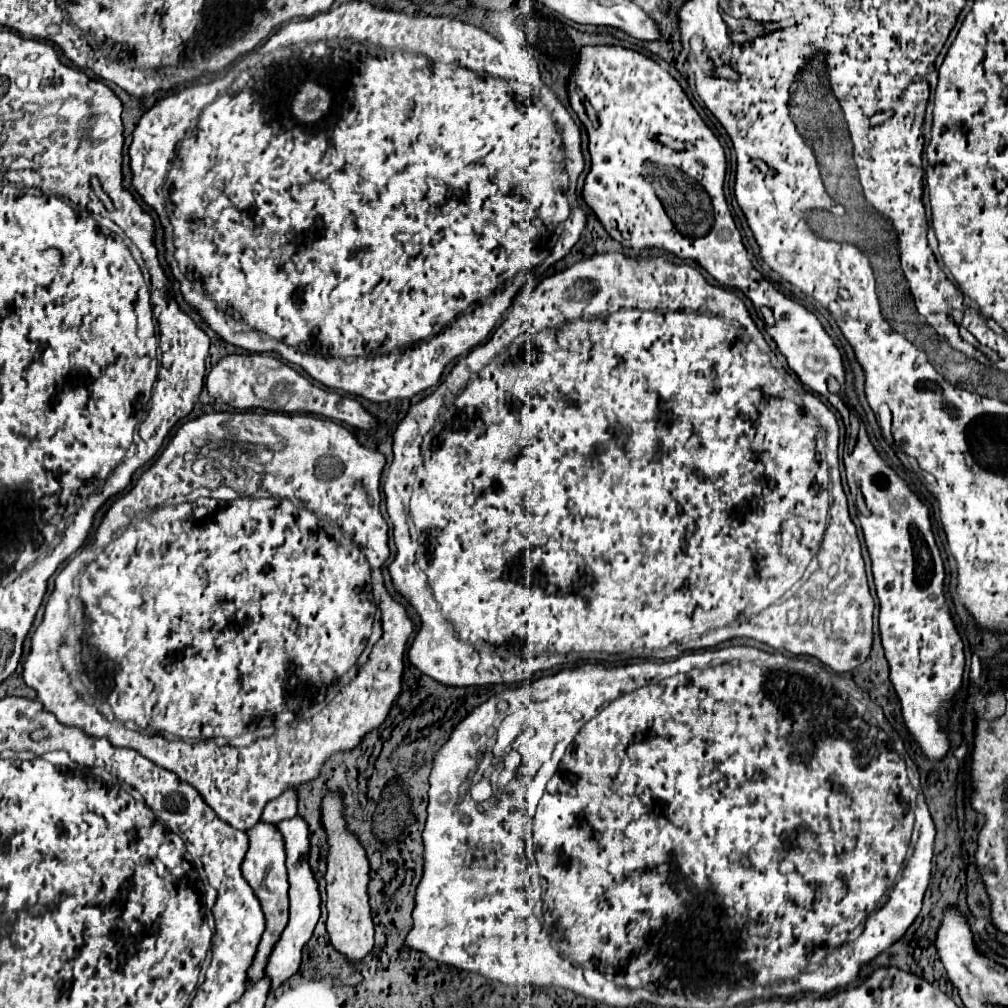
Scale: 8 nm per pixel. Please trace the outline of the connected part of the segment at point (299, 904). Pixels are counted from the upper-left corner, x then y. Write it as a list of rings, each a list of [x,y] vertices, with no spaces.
[[[295,816],[291,820],[283,820],[283,824],[277,824],[277,830],[281,832],[285,840],[285,854],[287,854],[287,872],[289,872],[289,922],[279,938],[279,942],[273,946],[267,966],[265,966],[265,978],[271,984],[271,992],[287,982],[291,976],[299,972],[301,964],[301,950],[313,936],[313,928],[319,920],[319,892],[317,892],[317,882],[313,878],[313,872],[307,864],[307,852],[309,852],[309,830],[307,824],[301,816]]]

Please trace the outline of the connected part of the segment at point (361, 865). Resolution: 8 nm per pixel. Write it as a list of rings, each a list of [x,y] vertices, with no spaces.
[[[331,792],[323,800],[323,824],[329,834],[329,858],[327,858],[327,932],[337,952],[341,952],[349,964],[361,962],[373,950],[373,922],[367,898],[369,862],[363,846],[345,828],[341,794]]]

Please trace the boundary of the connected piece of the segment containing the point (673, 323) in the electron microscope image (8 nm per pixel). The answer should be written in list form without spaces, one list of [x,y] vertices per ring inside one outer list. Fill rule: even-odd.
[[[611,252],[611,254],[595,254],[595,256],[591,256],[591,258],[587,258],[587,260],[581,260],[581,262],[577,262],[577,264],[573,264],[573,266],[569,266],[569,268],[567,268],[567,270],[563,270],[563,272],[559,272],[559,274],[555,274],[555,276],[549,276],[549,278],[545,278],[545,280],[543,280],[543,282],[541,282],[541,284],[539,284],[539,286],[537,286],[537,288],[535,288],[535,290],[533,290],[533,292],[531,292],[531,296],[529,296],[529,302],[527,302],[527,304],[519,304],[519,302],[517,302],[517,300],[513,300],[513,306],[511,306],[511,308],[509,308],[509,310],[507,310],[507,316],[505,316],[505,320],[503,320],[503,324],[501,324],[501,326],[499,326],[499,328],[497,328],[497,330],[495,330],[495,334],[493,334],[493,336],[491,336],[491,338],[489,338],[489,340],[487,340],[487,342],[485,342],[485,344],[481,344],[481,346],[477,346],[477,348],[473,348],[473,352],[469,352],[469,354],[467,354],[467,356],[465,356],[465,358],[463,358],[463,360],[459,360],[459,362],[457,362],[457,364],[455,364],[455,366],[453,366],[453,370],[451,370],[451,372],[449,372],[449,374],[447,374],[447,378],[445,378],[445,380],[443,380],[443,382],[441,382],[441,384],[439,384],[439,386],[437,386],[437,390],[435,390],[435,392],[433,392],[433,394],[429,394],[429,396],[427,396],[427,398],[423,398],[423,400],[421,400],[421,402],[417,402],[417,404],[415,404],[415,406],[411,406],[411,408],[409,408],[409,412],[407,412],[407,416],[405,416],[405,418],[403,418],[403,420],[401,420],[401,422],[399,422],[399,426],[397,426],[397,430],[395,430],[395,434],[393,434],[393,438],[395,438],[395,444],[393,444],[393,452],[395,452],[395,458],[393,458],[393,464],[391,464],[391,468],[389,468],[389,474],[387,474],[387,480],[385,480],[385,486],[383,486],[383,488],[385,488],[385,496],[387,496],[387,510],[389,510],[389,518],[391,518],[391,522],[393,522],[393,532],[395,532],[395,534],[393,534],[393,536],[395,536],[395,546],[397,546],[397,556],[395,556],[395,560],[393,560],[393,564],[391,564],[391,566],[389,566],[389,572],[391,572],[391,578],[393,578],[393,584],[395,584],[395,588],[397,588],[397,592],[401,592],[401,594],[403,594],[403,596],[407,596],[407,600],[409,600],[409,602],[411,602],[411,604],[413,604],[413,608],[415,608],[415,610],[417,610],[417,612],[419,612],[419,616],[421,616],[421,630],[419,630],[419,632],[417,632],[417,636],[415,636],[415,640],[413,640],[413,644],[411,644],[411,650],[409,650],[409,660],[411,660],[411,664],[413,664],[413,666],[417,666],[417,668],[419,668],[419,670],[421,670],[421,672],[423,672],[423,674],[427,674],[427,676],[431,676],[431,678],[435,678],[435,680],[437,680],[437,682],[441,682],[441,684],[447,684],[447,686],[487,686],[487,684],[517,684],[517,682],[523,682],[523,680],[531,680],[531,678],[533,678],[533,676],[535,676],[535,674],[539,674],[539,672],[545,672],[545,670],[549,670],[549,668],[555,668],[555,666],[561,666],[561,664],[567,664],[567,662],[569,662],[569,664],[573,664],[573,662],[579,662],[579,660],[593,660],[593,662],[611,662],[611,658],[613,658],[613,660],[615,660],[615,654],[621,654],[621,656],[633,656],[633,658],[661,658],[661,660],[667,660],[667,658],[675,658],[675,656],[679,656],[679,654],[683,654],[683,652],[693,652],[693,650],[705,650],[705,648],[711,648],[711,646],[717,646],[717,645],[718,645],[718,644],[721,644],[721,642],[727,642],[727,640],[733,640],[733,638],[751,638],[751,640],[757,640],[757,642],[763,642],[763,644],[767,644],[767,646],[771,646],[771,648],[775,648],[775,650],[783,650],[783,652],[789,652],[789,654],[793,654],[793,656],[813,656],[813,658],[817,658],[817,660],[819,660],[819,662],[823,662],[823,664],[827,664],[827,666],[831,666],[831,668],[833,668],[833,670],[835,670],[835,672],[851,672],[851,670],[855,670],[855,668],[857,668],[857,666],[861,666],[861,664],[863,664],[863,662],[865,662],[865,660],[867,660],[867,656],[869,656],[869,652],[871,652],[871,644],[873,644],[873,608],[875,608],[875,604],[873,604],[873,598],[871,598],[871,594],[869,594],[869,586],[867,586],[867,574],[865,574],[865,562],[863,562],[863,556],[861,556],[861,544],[859,544],[859,538],[857,538],[857,528],[855,528],[855,524],[853,524],[853,522],[851,522],[851,518],[849,518],[849,510],[847,510],[847,498],[845,498],[845,492],[843,492],[843,486],[841,486],[841,476],[839,476],[839,456],[838,456],[838,446],[839,446],[839,426],[838,426],[838,423],[837,423],[837,419],[836,419],[836,417],[835,417],[835,414],[833,414],[833,412],[831,412],[831,410],[829,410],[829,408],[827,408],[827,406],[825,406],[825,404],[823,404],[823,402],[821,402],[821,400],[819,400],[819,398],[817,398],[817,396],[815,396],[815,394],[813,394],[813,392],[809,392],[809,390],[803,390],[803,386],[801,386],[801,382],[799,382],[799,380],[797,380],[797,378],[795,378],[795,382],[789,382],[789,380],[787,380],[787,378],[785,378],[785,374],[781,374],[781,372],[779,372],[779,370],[777,370],[777,368],[775,368],[775,366],[773,366],[773,364],[771,364],[771,358],[769,358],[769,354],[767,354],[767,348],[769,348],[769,346],[767,346],[767,342],[765,342],[765,340],[763,340],[763,334],[761,334],[761,332],[759,332],[759,330],[757,330],[757,326],[755,326],[755,322],[753,322],[753,320],[751,320],[751,316],[749,316],[749,310],[747,310],[747,308],[745,308],[745,304],[743,304],[743,300],[741,300],[741,298],[739,298],[739,296],[735,296],[735,294],[733,294],[733,292],[729,292],[729,290],[723,290],[723,288],[719,288],[719,286],[713,286],[713,284],[709,284],[709,282],[707,282],[707,280],[705,280],[705,276],[703,276],[703,274],[701,274],[701,272],[699,272],[699,270],[697,270],[697,268],[695,268],[695,266],[689,266],[689,264],[675,264],[675,262],[671,262],[671,260],[667,260],[667,256],[663,256],[663,254],[657,254],[657,256],[625,256],[625,254],[621,254],[621,252]],[[409,516],[411,516],[411,522],[413,522],[413,524],[415,524],[415,530],[417,530],[417,534],[419,534],[419,542],[421,542],[421,546],[423,546],[423,550],[425,550],[425,562],[429,562],[429,566],[427,566],[427,574],[429,574],[429,582],[428,582],[428,578],[427,578],[427,575],[426,575],[426,574],[425,574],[425,572],[424,572],[424,571],[423,571],[423,570],[422,570],[422,569],[421,569],[421,568],[419,568],[419,567],[418,567],[418,566],[417,566],[417,548],[419,548],[419,542],[417,542],[417,540],[413,540],[413,538],[411,538],[411,524],[409,524]],[[791,610],[795,610],[795,612],[799,612],[799,618],[797,618],[797,622],[795,622],[795,624],[789,624],[789,620],[787,620],[787,612],[791,612]]]

